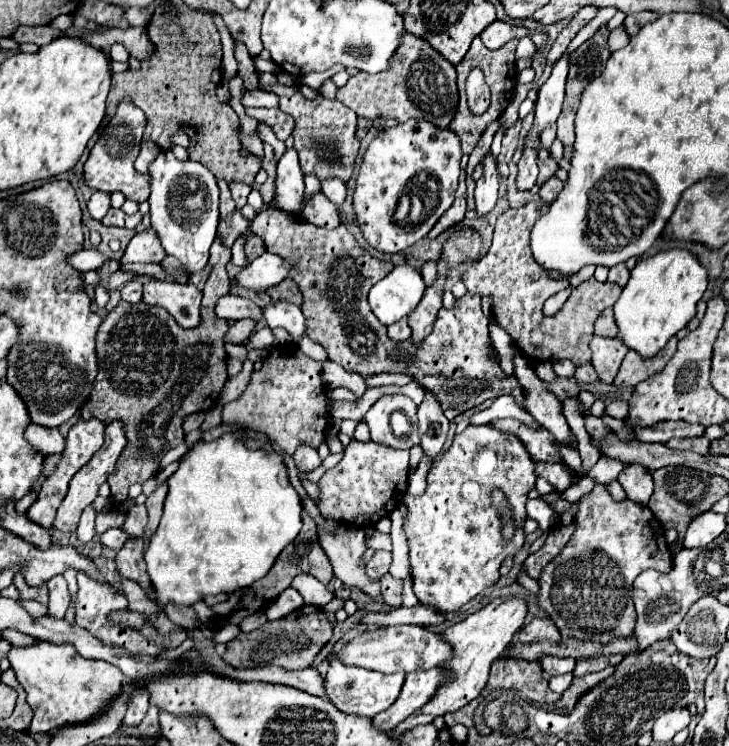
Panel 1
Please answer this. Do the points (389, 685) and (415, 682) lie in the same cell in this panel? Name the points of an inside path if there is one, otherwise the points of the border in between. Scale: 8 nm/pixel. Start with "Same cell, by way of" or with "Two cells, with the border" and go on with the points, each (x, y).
Two cells, with the border (371, 720), (378, 713), (385, 711), (396, 702), (396, 699), (400, 696), (407, 674)

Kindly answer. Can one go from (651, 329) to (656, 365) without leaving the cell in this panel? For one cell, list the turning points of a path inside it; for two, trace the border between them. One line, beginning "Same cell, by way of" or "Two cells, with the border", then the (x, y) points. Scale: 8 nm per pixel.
Two cells, with the border (629, 350), (638, 353), (642, 359), (652, 360), (656, 358), (656, 355), (662, 349), (665, 349), (668, 341), (676, 336)

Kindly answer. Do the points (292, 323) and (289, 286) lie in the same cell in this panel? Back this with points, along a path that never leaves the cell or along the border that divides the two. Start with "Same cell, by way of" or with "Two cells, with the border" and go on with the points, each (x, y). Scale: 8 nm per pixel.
Two cells, with the border (272, 302), (287, 301), (288, 303), (293, 303), (294, 305), (301, 307)

